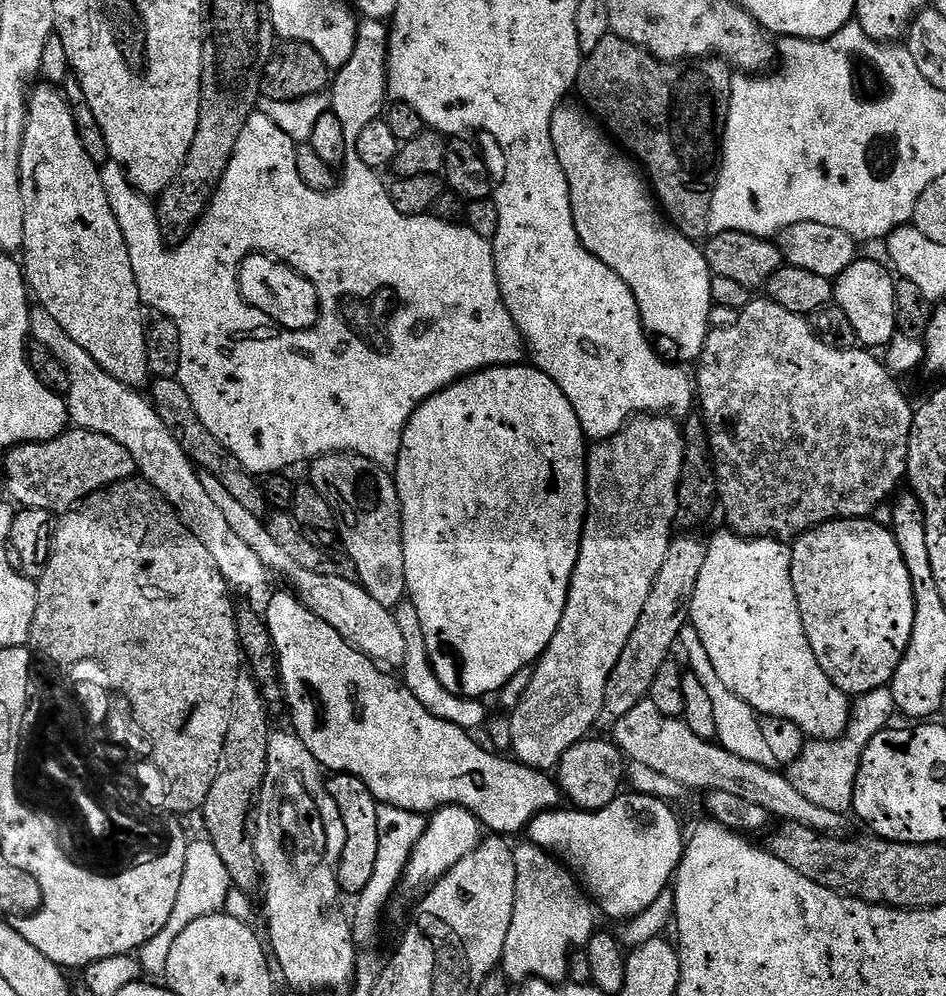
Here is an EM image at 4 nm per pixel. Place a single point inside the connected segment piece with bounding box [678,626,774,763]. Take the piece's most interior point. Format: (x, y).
(736, 723)

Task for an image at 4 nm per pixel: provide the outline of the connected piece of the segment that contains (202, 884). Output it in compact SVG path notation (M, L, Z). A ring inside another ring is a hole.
M200 838L192 845L184 848L184 869L182 870L182 886L178 889L178 899L174 902L174 911L171 912L166 926L150 938L138 950L140 967L149 977L163 977L166 970L166 958L170 958L170 946L174 946L178 934L190 926L190 922L198 922L198 918L213 916L215 912L224 912L227 909L228 895L234 892L234 885L230 874L226 874L226 865L218 855L218 850L214 850L212 843L207 838Z

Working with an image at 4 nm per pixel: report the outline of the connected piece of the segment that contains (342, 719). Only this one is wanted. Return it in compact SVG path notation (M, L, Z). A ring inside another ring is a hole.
M288 590L274 593L268 600L266 619L268 621L268 629L272 635L272 641L276 647L276 658L280 662L280 687L284 690L283 703L285 705L288 704L289 710L292 711L291 731L296 733L296 736L306 746L306 750L310 750L310 754L314 754L314 758L320 763L321 769L327 770L329 773L331 773L330 771L349 772L352 775L336 776L333 780L331 777L327 781L330 798L334 798L334 802L338 802L338 814L342 814L342 822L346 826L346 846L342 850L340 865L336 868L338 886L345 897L358 897L360 892L366 890L366 886L370 883L370 878L374 876L375 863L378 859L378 802L401 808L404 811L421 814L431 814L437 812L439 808L449 806L464 808L466 811L474 813L489 833L505 838L512 838L515 832L523 833L530 821L540 812L551 812L561 807L562 793L560 785L553 777L552 780L548 777L551 775L547 771L531 768L520 763L515 758L509 758L504 754L497 754L485 747L483 743L480 745L472 737L475 735L471 731L454 726L450 722L446 722L442 718L430 714L430 710L426 710L426 706L422 706L422 702L418 702L418 698L414 698L414 694L410 694L410 690L405 688L397 677L396 680L392 677L395 675L389 674L381 665L375 664L369 656L362 654L354 646L350 646L350 642L346 642L346 638L342 638L342 634L338 634L338 630L334 630L334 626L326 626L326 622L322 622L322 618L318 618L318 614L314 614L305 604L302 604L299 596Z

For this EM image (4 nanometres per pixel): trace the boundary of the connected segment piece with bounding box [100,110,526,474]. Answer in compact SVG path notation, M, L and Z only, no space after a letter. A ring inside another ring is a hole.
M258 110L253 112L246 126L242 126L242 134L238 134L238 146L234 146L234 158L230 158L230 166L224 171L222 182L212 195L208 211L199 224L192 229L192 233L185 238L184 243L177 244L173 248L165 244L162 238L153 201L149 197L140 195L129 184L128 176L117 164L109 162L103 165L100 168L100 177L102 186L106 190L106 198L126 238L130 266L134 270L141 301L149 309L152 307L156 314L172 320L174 326L178 326L180 384L186 390L186 394L190 394L190 402L194 402L194 410L202 426L206 426L206 430L210 430L210 434L214 434L214 438L218 438L218 442L222 442L222 446L226 446L226 450L230 450L230 454L234 454L234 458L242 462L244 469L253 474L261 474L260 472L280 474L288 470L284 468L292 468L303 460L311 462L317 456L346 452L366 458L379 468L392 470L398 462L402 434L406 430L408 419L412 417L412 411L424 400L438 394L443 388L448 388L456 380L471 376L473 372L481 372L483 368L502 368L509 364L521 363L526 356L524 336L518 330L514 320L510 318L510 312L502 302L490 241L486 238L478 238L478 234L474 234L474 230L470 230L467 226L461 226L459 223L448 224L431 214L426 216L398 214L398 210L394 210L389 189L376 177L379 176L377 169L367 168L365 164L345 163L342 168L342 176L344 172L345 180L343 176L342 183L330 192L310 190L302 182L302 178L298 178L297 147L296 141L282 134L282 130L278 130L278 126L274 126L274 122L266 118L266 114ZM253 254L271 254L311 282L320 299L320 321L315 328L308 332L288 332L275 324L269 316L245 302L240 293L238 273L241 262Z

